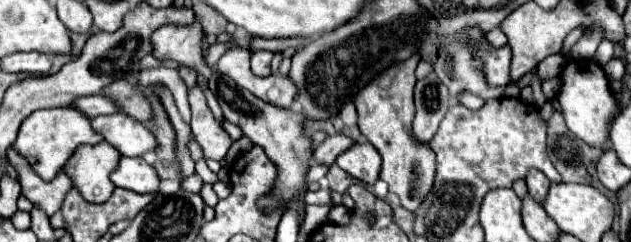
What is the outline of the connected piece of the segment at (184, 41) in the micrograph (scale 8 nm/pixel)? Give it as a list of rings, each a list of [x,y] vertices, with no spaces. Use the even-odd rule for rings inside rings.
[[[198,19],[190,27],[164,25],[152,35],[152,55],[158,61],[172,59],[180,65],[192,67],[208,79],[214,73],[214,69],[202,61],[200,41],[202,41],[202,25]]]

